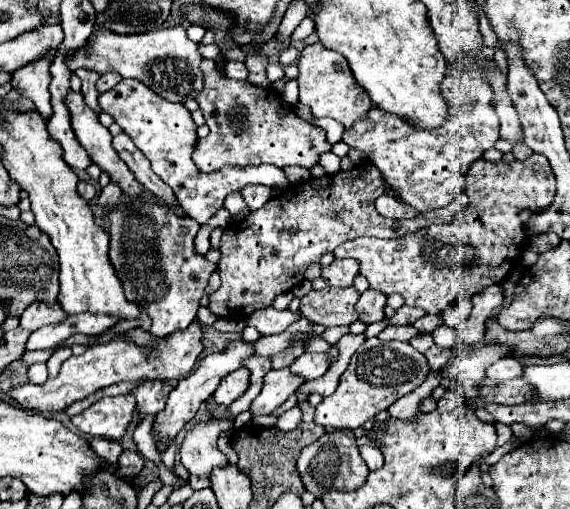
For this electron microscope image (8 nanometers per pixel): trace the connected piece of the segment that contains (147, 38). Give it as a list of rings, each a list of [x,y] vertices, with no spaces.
[[[183,26],[153,30],[145,34],[115,34],[105,28],[93,28],[93,34],[93,40],[89,40],[81,50],[77,50],[65,60],[71,72],[75,72],[75,68],[93,70],[99,74],[117,72],[123,78],[135,78],[143,82],[169,102],[185,102],[201,92],[201,56],[197,52],[197,44],[187,38]]]

